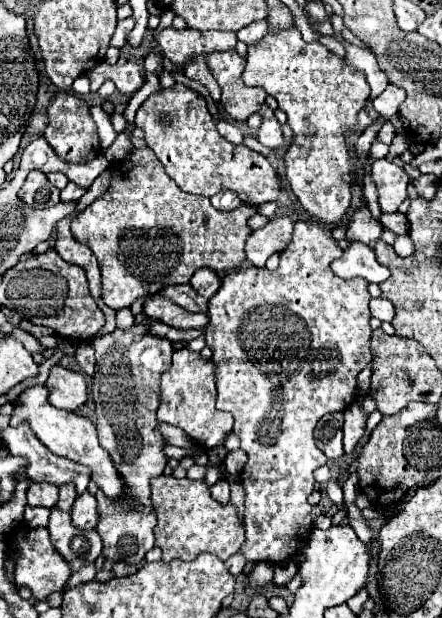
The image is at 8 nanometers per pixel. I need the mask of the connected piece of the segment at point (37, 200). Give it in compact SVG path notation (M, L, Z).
M30 172L24 186L20 188L20 200L32 208L48 208L60 202L60 190L48 182L46 174Z

